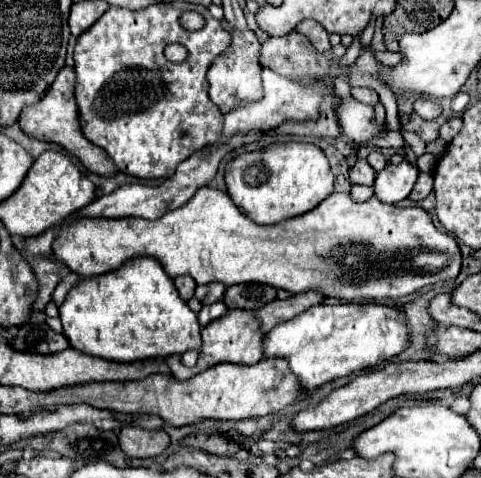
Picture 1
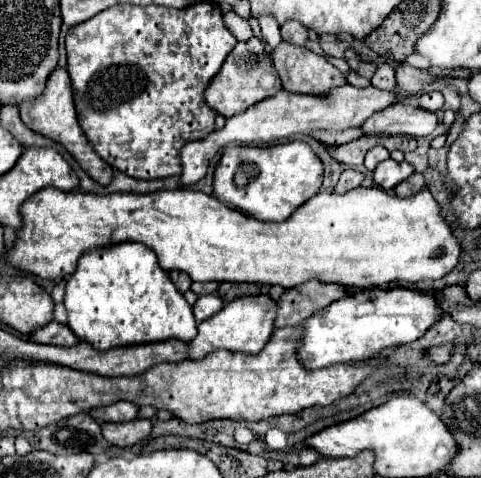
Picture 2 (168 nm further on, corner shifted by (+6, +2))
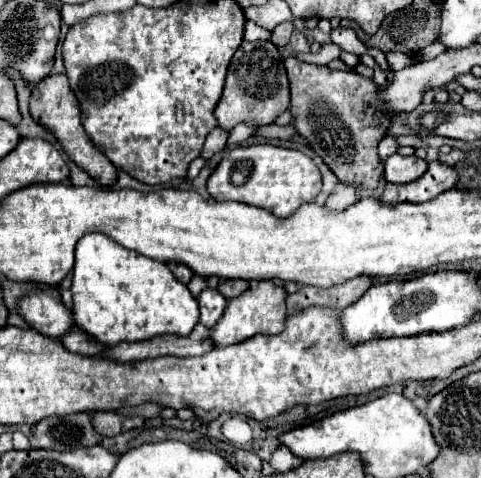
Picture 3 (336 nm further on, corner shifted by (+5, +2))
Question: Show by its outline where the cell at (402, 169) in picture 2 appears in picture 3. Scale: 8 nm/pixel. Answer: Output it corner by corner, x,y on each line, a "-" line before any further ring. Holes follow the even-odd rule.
392,154
384,164
386,164
384,178
388,182
392,182
392,184
414,182
414,180
418,180
428,170
428,162
420,160
418,156

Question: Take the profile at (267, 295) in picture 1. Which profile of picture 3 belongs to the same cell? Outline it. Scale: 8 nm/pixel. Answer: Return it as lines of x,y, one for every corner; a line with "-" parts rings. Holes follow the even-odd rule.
220,280
216,290
222,292
222,296
226,296
230,300
234,296
240,296
246,288
248,288
248,280

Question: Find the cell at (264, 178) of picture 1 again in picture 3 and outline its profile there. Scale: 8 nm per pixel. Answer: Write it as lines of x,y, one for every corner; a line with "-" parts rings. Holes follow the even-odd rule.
272,144
232,148
218,164
218,170
214,170
208,178
208,192
214,200
234,200
248,206
258,206
270,210
278,218
286,218
298,206
314,202
320,188
322,176
312,158
308,158
304,152

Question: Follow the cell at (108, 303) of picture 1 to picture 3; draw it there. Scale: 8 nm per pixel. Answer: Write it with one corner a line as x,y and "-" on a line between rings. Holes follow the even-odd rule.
86,234
76,244
76,262
74,262
74,278
72,278
72,294
74,294
74,318
76,326
94,336
98,342
106,346
116,346
120,342
138,342
148,340
160,334
178,334
186,336
198,324
198,300
190,294
188,286
178,282
170,268
160,260
150,260
138,252
130,252
122,248
114,240
102,234

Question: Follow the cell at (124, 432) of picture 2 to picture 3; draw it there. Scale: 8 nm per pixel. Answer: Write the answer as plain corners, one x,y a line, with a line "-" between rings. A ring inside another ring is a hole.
96,412
92,416
92,424
102,436
116,436
120,432
140,428
144,420
140,416
118,416
118,412

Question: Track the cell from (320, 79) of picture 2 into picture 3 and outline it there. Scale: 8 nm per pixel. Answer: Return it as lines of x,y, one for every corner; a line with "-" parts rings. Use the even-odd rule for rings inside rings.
288,56
284,60
288,80
290,80
290,112
292,124
298,134
306,140
306,144
326,162
326,166
336,174
342,184
360,186
360,188
376,188
380,178
384,176
384,162
378,156
378,142
388,134
390,128
390,112
382,112
376,104
378,86
372,78
364,78
350,70
330,70
326,66
300,62
296,56

